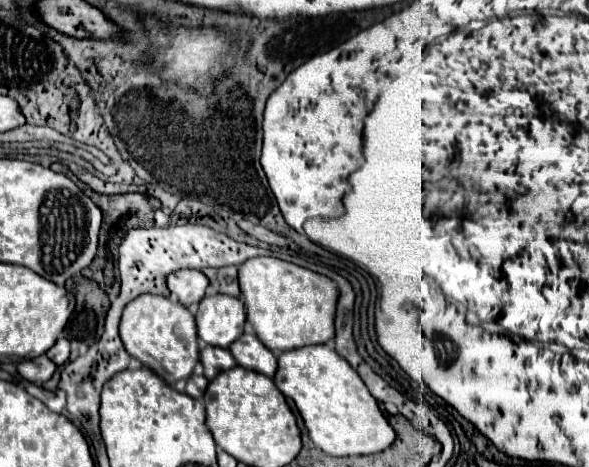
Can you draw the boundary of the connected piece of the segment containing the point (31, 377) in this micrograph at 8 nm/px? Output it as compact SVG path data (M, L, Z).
M39 355L35 359L29 359L29 361L19 363L17 369L19 369L19 373L21 373L23 379L41 385L41 383L45 383L53 375L53 371L57 367L51 363L51 359L47 355Z

